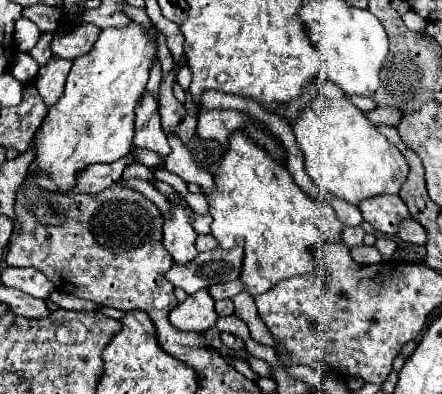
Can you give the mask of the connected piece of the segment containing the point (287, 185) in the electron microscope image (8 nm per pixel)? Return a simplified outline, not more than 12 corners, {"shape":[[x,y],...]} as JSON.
{"shape":[[246,138],[208,196],[219,248],[244,240],[252,298],[318,272],[334,208]]}

